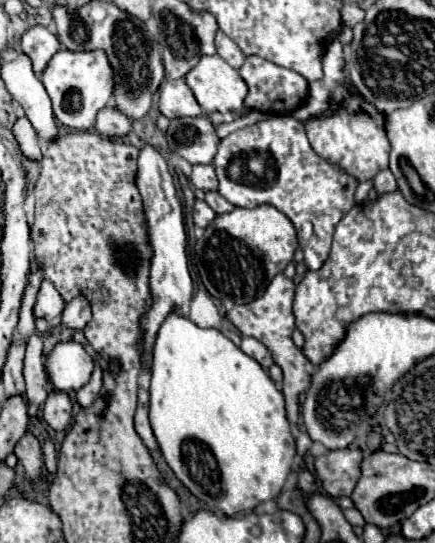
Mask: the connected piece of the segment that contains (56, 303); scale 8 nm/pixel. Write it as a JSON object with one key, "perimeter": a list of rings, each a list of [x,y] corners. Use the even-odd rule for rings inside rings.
{"perimeter":[[[43,280],[37,292],[37,300],[33,306],[33,314],[35,318],[43,318],[47,322],[53,322],[61,316],[65,308],[65,302],[61,298],[61,294],[55,290],[55,286],[49,280]]]}

